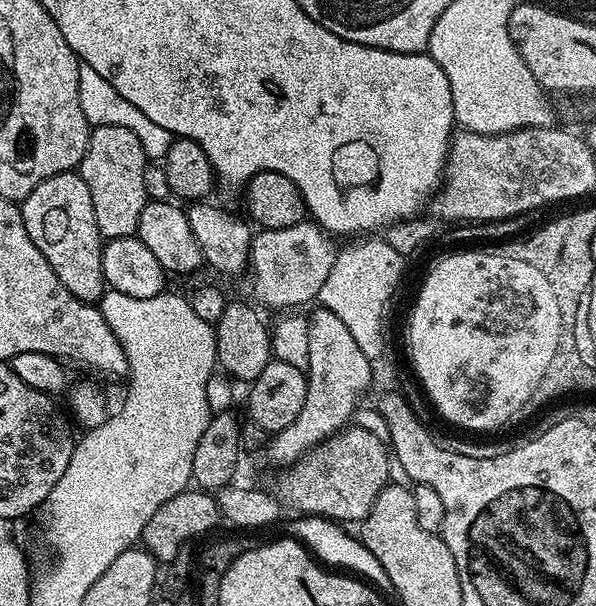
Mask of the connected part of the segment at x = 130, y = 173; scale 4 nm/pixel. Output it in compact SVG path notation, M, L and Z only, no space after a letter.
M95 126L89 131L86 154L78 169L81 178L90 186L90 202L94 202L94 218L105 241L136 236L138 218L148 205L144 172L149 158L142 150L142 142L123 126Z

